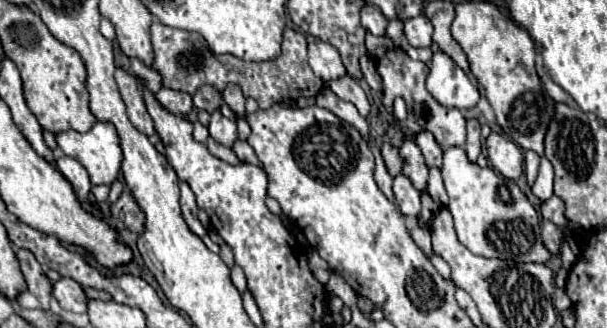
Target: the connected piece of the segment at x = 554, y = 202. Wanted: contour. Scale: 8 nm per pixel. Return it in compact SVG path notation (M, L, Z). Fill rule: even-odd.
M551 196L547 202L543 202L541 212L543 212L545 220L551 220L551 222L555 222L559 226L563 226L567 222L565 216L563 216L563 200L557 198L557 196Z

